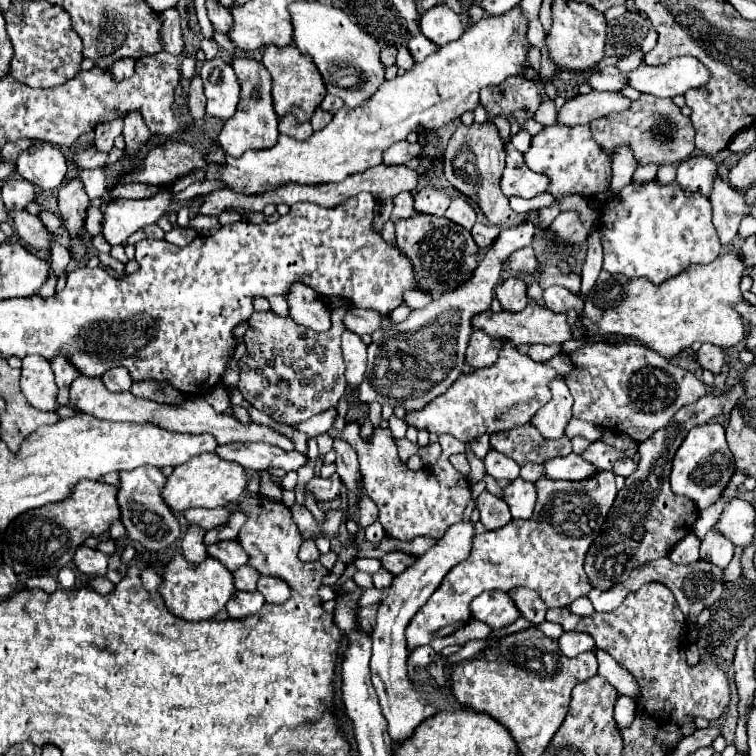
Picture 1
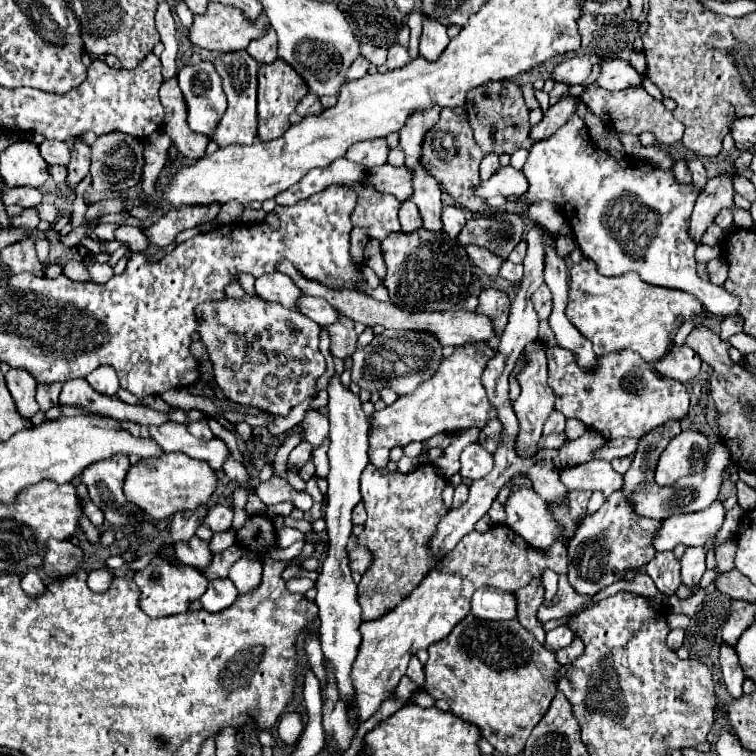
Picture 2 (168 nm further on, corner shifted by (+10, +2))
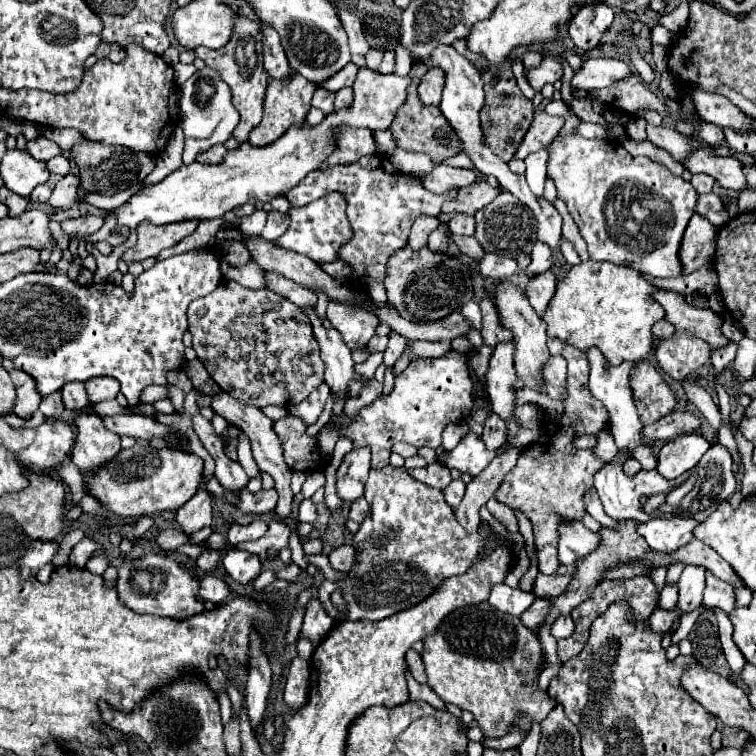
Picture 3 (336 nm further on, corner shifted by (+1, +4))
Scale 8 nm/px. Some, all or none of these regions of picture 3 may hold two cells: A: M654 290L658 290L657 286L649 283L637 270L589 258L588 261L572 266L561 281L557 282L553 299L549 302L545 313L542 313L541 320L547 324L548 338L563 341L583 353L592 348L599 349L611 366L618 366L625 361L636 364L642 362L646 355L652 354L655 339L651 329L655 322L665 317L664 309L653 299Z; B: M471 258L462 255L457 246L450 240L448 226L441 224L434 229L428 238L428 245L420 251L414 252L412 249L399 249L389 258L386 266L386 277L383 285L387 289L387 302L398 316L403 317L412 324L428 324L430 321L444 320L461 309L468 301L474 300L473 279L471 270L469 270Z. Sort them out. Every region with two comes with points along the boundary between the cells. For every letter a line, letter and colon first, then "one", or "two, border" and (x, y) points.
A: one
B: two, border (425, 246), (432, 252), (441, 255), (455, 257), (462, 255)

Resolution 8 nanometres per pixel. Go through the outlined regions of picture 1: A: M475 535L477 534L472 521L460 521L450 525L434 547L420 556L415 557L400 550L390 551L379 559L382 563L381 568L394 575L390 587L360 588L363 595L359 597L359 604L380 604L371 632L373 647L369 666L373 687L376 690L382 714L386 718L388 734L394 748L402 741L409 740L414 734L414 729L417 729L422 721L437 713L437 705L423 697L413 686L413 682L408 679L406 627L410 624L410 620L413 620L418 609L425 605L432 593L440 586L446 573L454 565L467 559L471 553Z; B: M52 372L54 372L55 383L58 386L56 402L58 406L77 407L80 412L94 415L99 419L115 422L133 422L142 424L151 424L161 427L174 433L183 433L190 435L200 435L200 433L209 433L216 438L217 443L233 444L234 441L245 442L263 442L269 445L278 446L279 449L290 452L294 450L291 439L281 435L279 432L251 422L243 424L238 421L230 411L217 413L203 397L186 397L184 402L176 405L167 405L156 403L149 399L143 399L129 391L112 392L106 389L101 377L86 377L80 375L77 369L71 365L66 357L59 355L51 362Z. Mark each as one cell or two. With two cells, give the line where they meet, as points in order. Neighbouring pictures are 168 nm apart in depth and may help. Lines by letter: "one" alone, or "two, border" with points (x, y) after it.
A: two, border (416, 557), (408, 567), (394, 576)
B: two, border (79, 374), (69, 386), (69, 405)

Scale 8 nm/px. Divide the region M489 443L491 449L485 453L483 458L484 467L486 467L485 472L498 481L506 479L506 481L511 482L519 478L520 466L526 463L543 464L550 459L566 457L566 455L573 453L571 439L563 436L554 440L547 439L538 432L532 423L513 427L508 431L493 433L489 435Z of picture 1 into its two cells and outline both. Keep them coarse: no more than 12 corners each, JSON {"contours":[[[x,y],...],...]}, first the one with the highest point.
{"contours":[[[532,423],[489,435],[491,449],[519,466],[572,451],[571,439],[543,437]],[[489,449],[483,460],[486,474],[511,482],[520,466],[503,453]]]}

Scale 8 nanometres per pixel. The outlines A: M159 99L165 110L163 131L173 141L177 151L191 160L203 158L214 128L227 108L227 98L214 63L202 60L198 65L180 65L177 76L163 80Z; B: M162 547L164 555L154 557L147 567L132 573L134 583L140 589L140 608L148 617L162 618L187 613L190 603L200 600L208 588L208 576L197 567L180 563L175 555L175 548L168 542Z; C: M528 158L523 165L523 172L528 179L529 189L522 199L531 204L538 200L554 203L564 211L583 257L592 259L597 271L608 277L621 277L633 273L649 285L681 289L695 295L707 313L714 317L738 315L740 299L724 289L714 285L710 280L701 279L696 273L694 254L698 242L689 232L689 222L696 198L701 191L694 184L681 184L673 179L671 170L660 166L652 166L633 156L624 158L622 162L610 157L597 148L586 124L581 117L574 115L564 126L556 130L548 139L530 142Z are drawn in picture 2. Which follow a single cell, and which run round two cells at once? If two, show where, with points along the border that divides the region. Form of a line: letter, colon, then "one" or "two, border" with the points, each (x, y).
A: two, border (177, 76), (178, 86), (187, 104), (187, 124), (194, 131), (205, 134), (209, 138)
B: one
C: one

